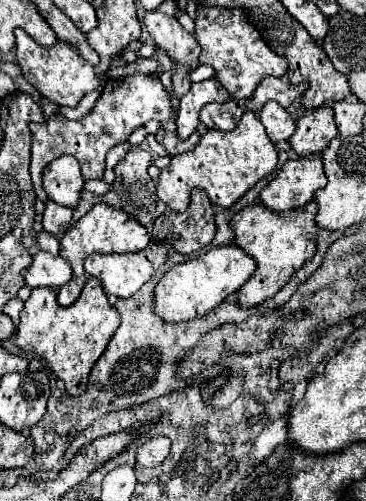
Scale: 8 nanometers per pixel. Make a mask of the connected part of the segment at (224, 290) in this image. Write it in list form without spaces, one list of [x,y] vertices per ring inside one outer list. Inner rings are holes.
[[[234,243],[212,247],[208,253],[174,265],[156,285],[154,291],[154,311],[158,317],[170,323],[196,319],[206,313],[210,313],[214,307],[218,307],[228,295],[236,293],[256,271],[256,261],[244,251],[238,249]]]

